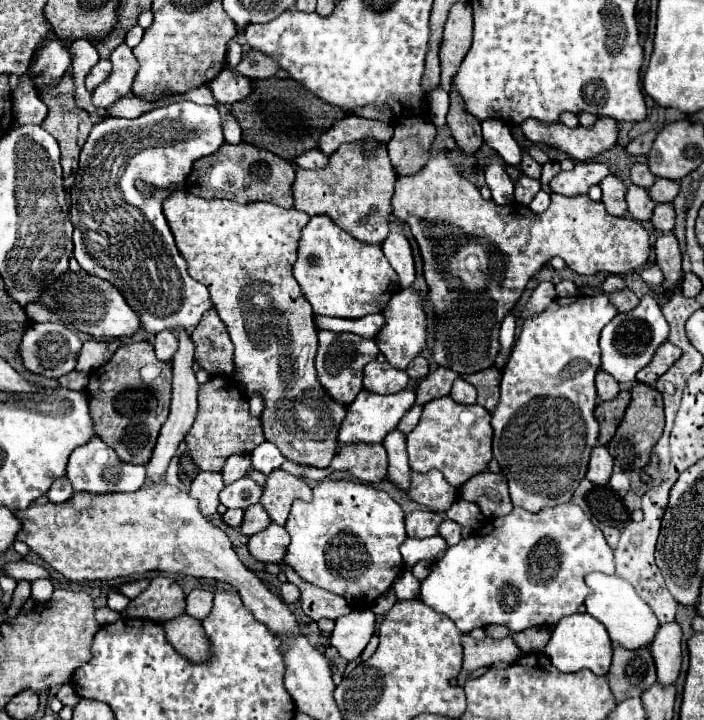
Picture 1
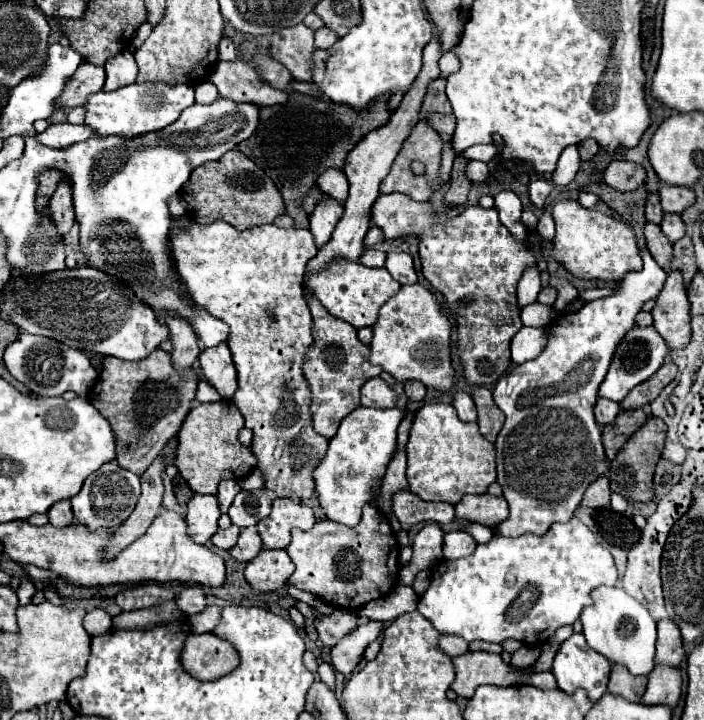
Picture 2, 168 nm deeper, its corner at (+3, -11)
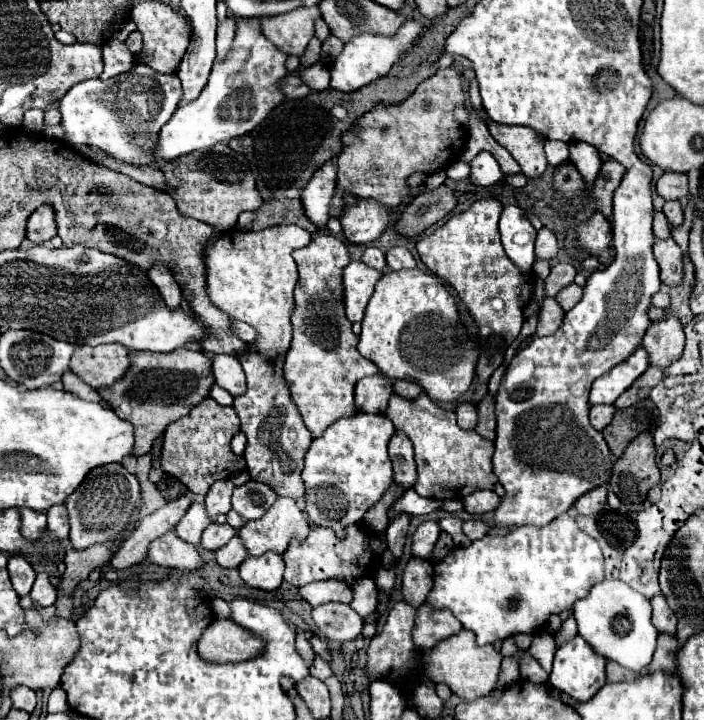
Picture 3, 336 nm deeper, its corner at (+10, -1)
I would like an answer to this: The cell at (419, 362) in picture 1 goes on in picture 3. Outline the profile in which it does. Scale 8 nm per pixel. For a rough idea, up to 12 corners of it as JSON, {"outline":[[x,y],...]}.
{"outline":[[394,381],[394,393],[404,399],[420,397],[422,389],[412,381]]}

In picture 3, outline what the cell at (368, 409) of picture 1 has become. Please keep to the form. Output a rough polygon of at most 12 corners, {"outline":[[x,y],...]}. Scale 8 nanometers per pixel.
{"outline":[[386,415],[314,439],[304,513],[338,539],[394,483]]}

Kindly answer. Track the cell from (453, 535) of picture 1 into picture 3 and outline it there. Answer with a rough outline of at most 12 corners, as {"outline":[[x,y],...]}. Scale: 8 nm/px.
{"outline":[[464,521],[462,529],[472,541],[484,537],[490,525],[484,521]]}

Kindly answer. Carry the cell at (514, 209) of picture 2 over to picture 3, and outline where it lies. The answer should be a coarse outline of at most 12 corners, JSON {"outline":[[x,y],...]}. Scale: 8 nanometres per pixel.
{"outline":[[504,205],[500,235],[518,269],[534,263],[536,229],[520,207]]}

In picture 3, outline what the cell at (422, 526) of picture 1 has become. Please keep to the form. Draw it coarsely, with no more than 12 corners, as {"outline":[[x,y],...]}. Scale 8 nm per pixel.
{"outline":[[436,521],[422,523],[412,537],[412,553],[432,557],[440,535]]}

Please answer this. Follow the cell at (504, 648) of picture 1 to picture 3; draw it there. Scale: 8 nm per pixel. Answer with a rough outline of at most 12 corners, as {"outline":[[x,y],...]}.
{"outline":[[416,609],[412,641],[428,651],[462,625],[448,609]]}

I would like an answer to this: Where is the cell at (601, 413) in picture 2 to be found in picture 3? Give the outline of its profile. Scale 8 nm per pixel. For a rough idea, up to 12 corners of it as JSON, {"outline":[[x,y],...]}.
{"outline":[[594,405],[590,423],[602,431],[614,417],[614,405]]}

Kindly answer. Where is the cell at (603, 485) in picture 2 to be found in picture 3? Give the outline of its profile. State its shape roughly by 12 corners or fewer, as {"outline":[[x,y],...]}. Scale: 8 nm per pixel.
{"outline":[[606,485],[576,501],[580,515],[596,515],[606,507]]}

